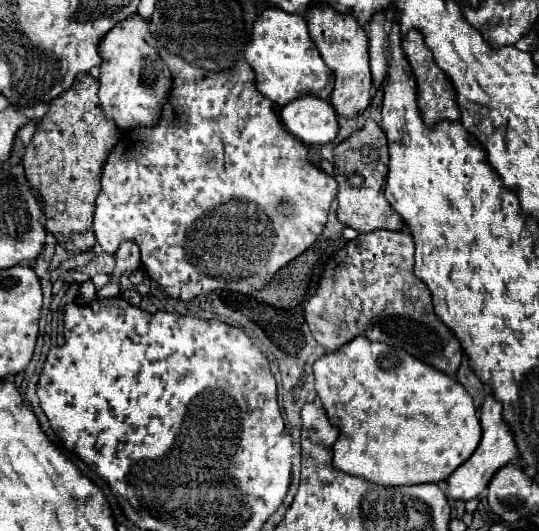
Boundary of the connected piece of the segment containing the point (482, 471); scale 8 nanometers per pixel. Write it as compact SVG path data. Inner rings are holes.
M491 395L485 397L483 409L481 409L481 427L483 427L483 439L481 439L479 447L475 449L473 457L469 457L469 461L465 461L465 465L461 465L461 469L453 471L451 477L447 479L447 491L445 491L447 499L453 499L453 501L475 499L487 487L487 483L491 481L491 477L495 475L497 469L507 465L511 459L519 457L513 435L511 435L509 427L505 425L505 421L501 419L501 405Z

